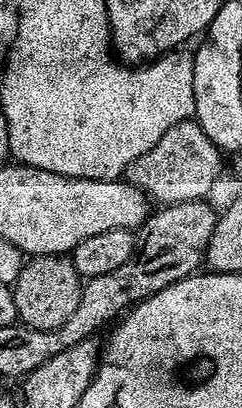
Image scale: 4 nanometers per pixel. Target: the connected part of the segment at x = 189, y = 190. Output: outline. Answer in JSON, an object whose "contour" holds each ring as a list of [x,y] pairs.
{"contour":[[[183,119],[162,133],[160,140],[149,151],[132,162],[130,179],[145,195],[155,202],[157,199],[160,205],[204,199],[220,175],[220,158],[221,150],[199,124],[192,119]]]}

